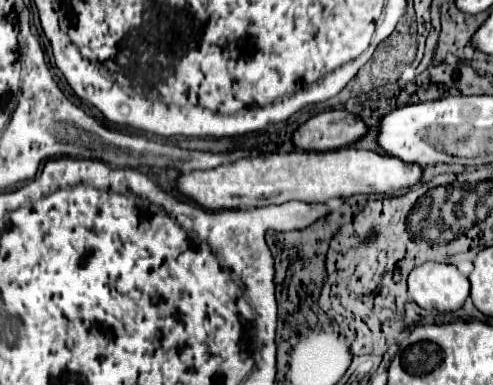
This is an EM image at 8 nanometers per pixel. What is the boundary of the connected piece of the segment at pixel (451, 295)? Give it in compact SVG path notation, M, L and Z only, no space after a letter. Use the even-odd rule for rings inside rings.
M428 261L408 277L408 295L422 309L456 311L464 305L468 291L468 279L448 263Z

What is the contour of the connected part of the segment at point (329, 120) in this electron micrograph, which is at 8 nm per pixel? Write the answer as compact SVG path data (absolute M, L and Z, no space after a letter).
M324 111L298 127L292 139L304 151L332 151L354 145L368 131L368 125L348 111Z

